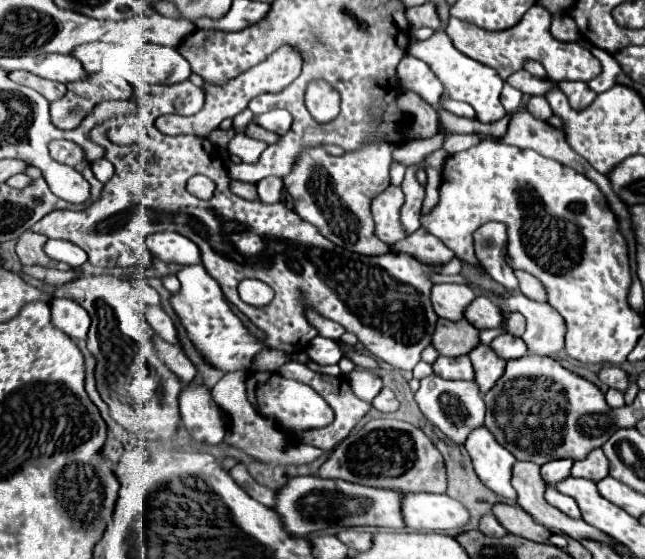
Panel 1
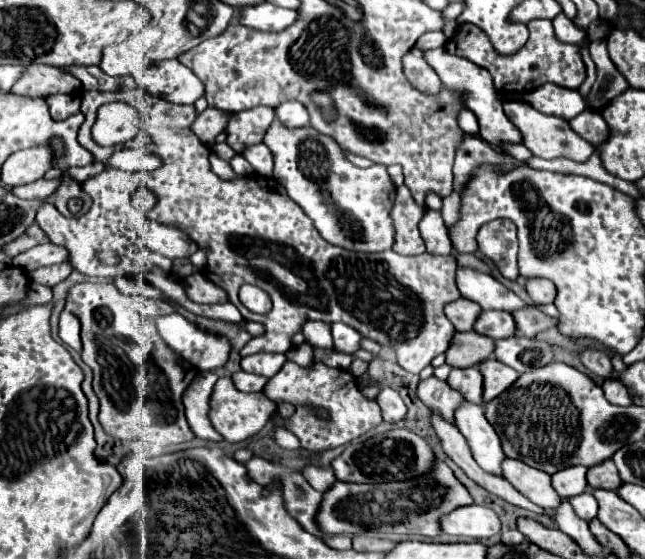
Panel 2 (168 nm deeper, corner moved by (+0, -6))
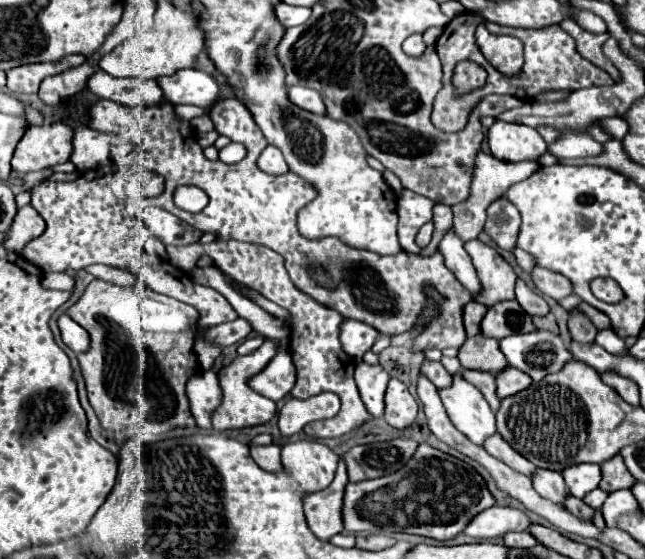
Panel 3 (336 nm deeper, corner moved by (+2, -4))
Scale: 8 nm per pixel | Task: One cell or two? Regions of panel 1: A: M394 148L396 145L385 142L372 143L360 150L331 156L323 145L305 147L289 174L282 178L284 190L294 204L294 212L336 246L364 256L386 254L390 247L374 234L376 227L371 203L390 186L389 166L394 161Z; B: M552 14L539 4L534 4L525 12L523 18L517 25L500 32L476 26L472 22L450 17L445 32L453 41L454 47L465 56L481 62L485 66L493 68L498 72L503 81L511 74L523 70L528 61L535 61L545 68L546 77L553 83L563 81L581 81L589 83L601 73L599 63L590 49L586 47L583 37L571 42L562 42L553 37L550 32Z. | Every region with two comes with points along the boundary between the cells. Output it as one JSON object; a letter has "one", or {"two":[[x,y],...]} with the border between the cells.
{"A":"one","B":"one"}

